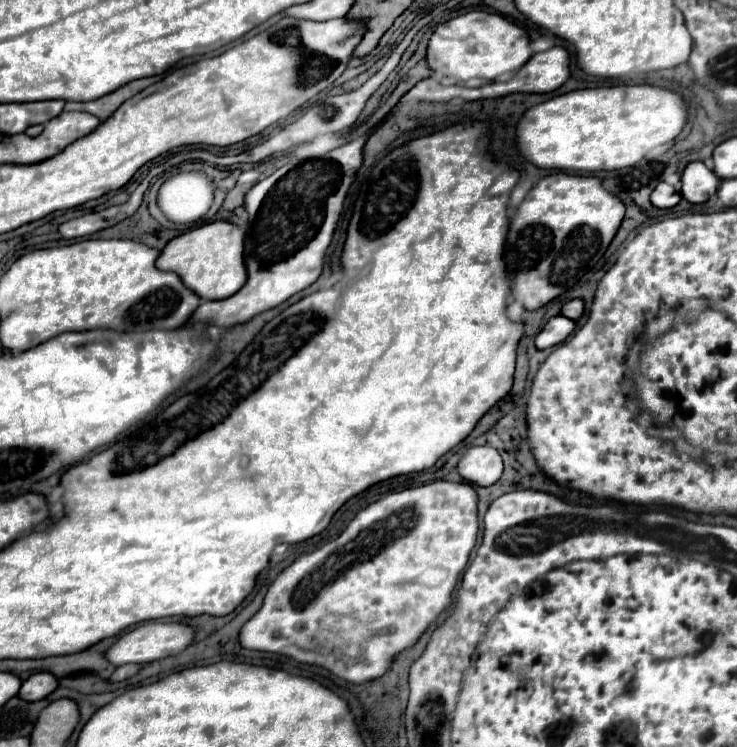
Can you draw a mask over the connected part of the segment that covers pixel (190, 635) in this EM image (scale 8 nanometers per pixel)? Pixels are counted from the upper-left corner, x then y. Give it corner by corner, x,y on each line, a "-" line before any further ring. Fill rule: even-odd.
149,622
149,624
141,624
135,630
123,634
117,640
117,644
113,644
107,650
107,660
115,666
129,664
129,662
135,662
135,664
155,662
159,658
169,658
169,656
181,654
193,640
195,640
195,630
187,624
181,624
181,622
167,622
167,624
165,622

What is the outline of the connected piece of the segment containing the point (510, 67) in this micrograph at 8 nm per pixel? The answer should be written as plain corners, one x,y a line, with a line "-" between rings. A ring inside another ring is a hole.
467,12
445,24
439,24
427,46
427,64
433,72
459,82
471,78
495,80
503,74
519,70
531,58
529,38
523,28
499,14

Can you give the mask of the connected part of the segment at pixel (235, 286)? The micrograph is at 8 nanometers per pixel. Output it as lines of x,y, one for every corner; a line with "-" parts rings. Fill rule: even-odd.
211,222
199,228
193,228
177,238
173,238
159,256
159,270
175,272
183,278
183,284
189,284
199,298
205,300
223,300
243,288
247,282
247,268
243,260
246,230
231,222

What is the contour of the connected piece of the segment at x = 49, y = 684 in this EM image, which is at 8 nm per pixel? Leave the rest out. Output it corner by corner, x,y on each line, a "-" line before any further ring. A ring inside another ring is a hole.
37,672
23,682
19,696
23,696
23,700
27,700
27,702
35,702
41,698
47,698
57,686
59,686
59,680
53,674

